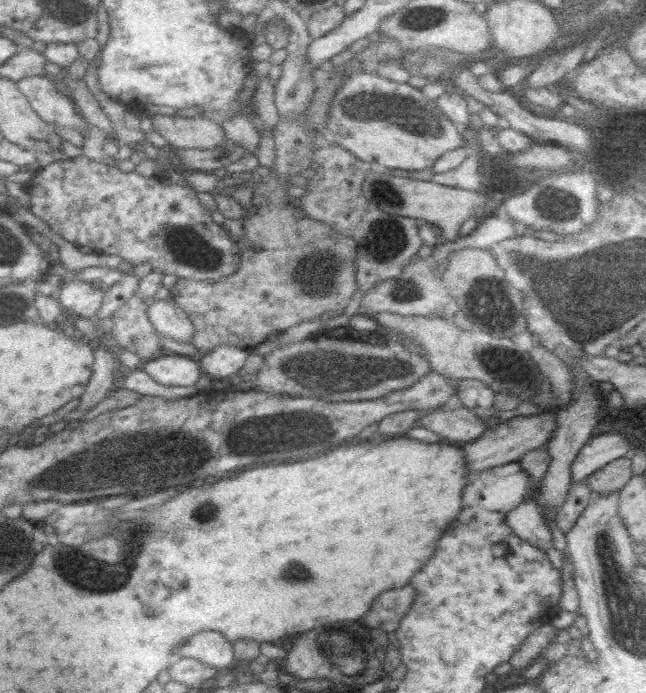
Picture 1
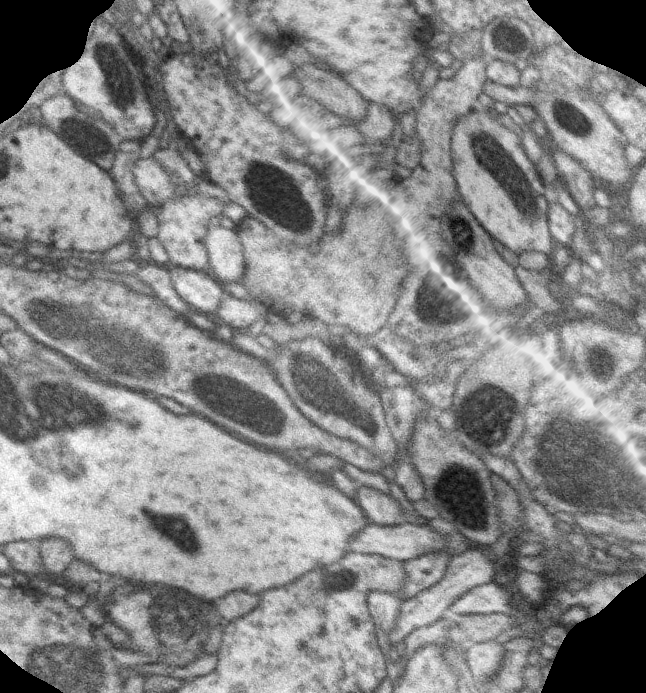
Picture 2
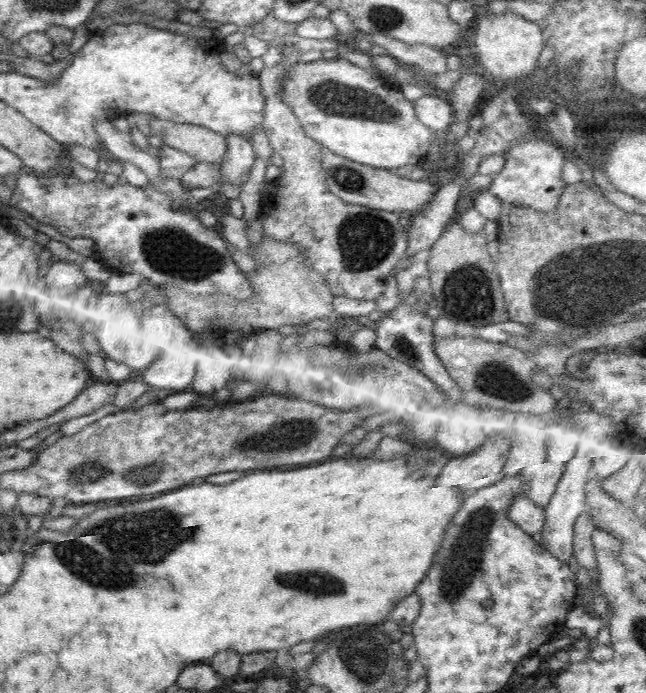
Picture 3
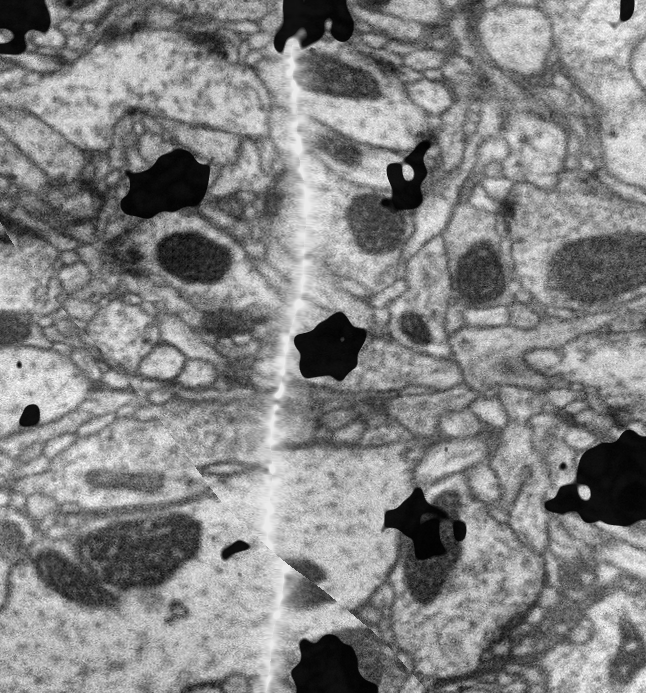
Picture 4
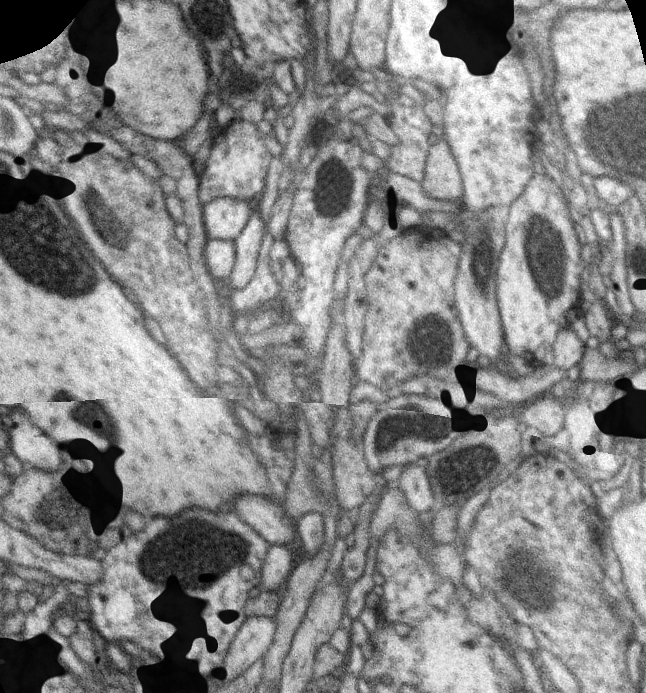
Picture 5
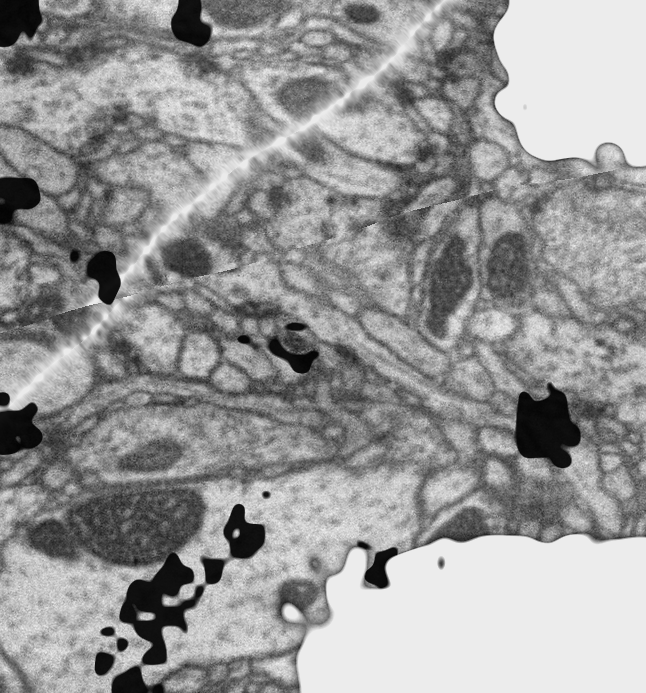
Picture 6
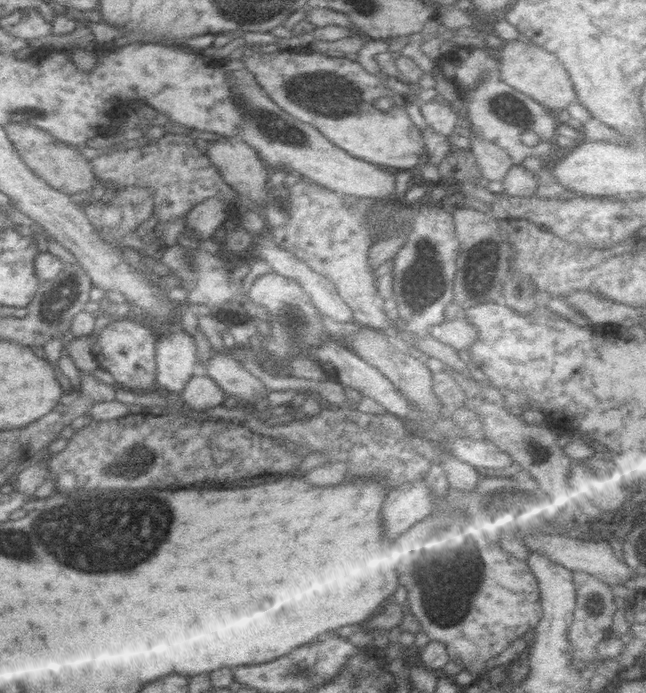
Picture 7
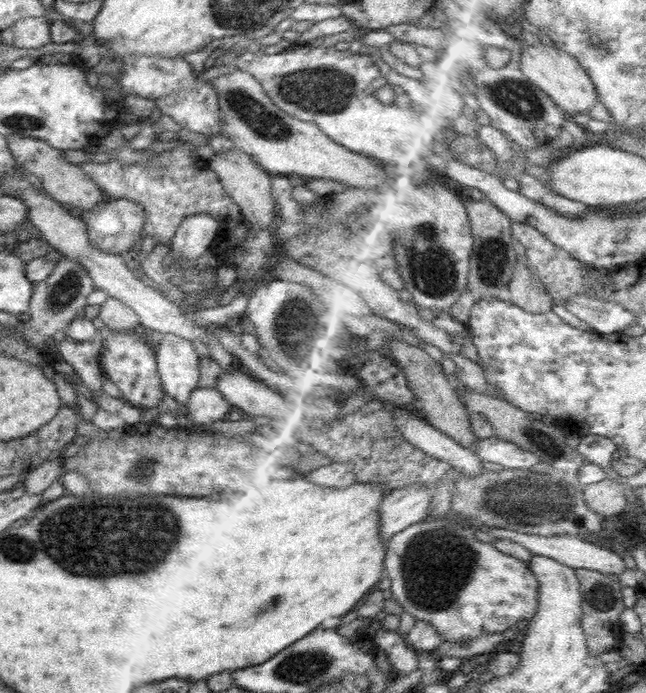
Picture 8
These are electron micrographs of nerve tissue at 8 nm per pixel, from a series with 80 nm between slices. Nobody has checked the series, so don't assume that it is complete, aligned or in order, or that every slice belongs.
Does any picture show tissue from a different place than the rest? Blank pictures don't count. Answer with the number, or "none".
none

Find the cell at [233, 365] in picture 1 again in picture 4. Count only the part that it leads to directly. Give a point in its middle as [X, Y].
[195, 375]

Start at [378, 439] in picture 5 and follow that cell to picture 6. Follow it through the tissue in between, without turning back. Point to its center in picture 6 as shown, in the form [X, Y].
[451, 287]

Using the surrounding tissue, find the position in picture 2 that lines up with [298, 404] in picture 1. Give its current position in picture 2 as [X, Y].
[273, 390]

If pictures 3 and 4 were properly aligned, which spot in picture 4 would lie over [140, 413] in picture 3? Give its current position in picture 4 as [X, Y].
[146, 419]

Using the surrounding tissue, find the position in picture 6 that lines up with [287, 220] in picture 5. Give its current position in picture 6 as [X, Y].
[228, 307]

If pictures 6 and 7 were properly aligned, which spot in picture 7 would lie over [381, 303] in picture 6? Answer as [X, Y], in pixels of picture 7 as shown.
[354, 312]

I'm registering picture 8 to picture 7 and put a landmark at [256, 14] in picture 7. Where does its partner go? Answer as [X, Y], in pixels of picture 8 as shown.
[254, 18]

